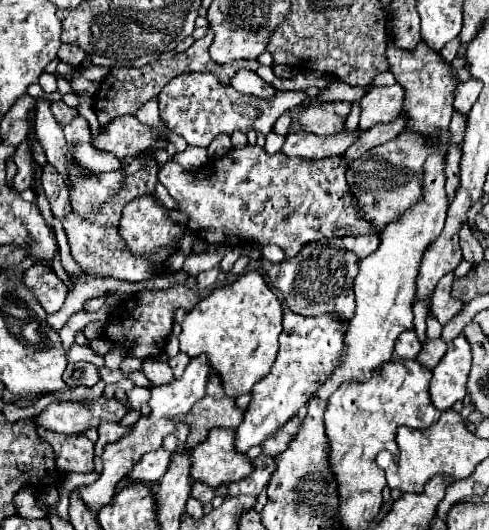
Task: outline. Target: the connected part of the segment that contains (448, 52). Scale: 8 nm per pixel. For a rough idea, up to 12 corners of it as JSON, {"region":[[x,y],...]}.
{"region":[[455,38],[439,56],[443,62],[451,62],[457,56],[459,50],[459,38]]}

